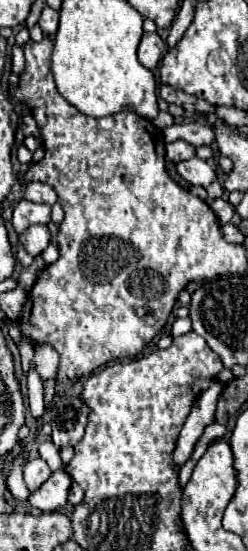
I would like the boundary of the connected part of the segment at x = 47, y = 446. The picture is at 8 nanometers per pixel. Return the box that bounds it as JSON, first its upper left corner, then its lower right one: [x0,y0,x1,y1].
[38,440,64,472]

